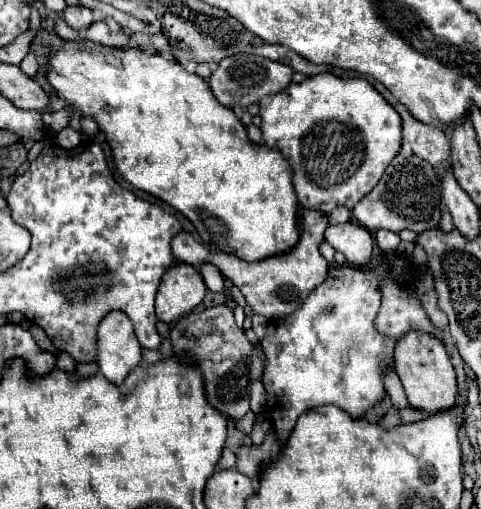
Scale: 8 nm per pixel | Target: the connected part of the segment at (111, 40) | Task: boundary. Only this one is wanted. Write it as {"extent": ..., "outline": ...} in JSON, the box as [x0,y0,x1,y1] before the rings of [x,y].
{"extent":[86,22,130,48],"outline":[[[94,22],[88,30],[86,30],[86,40],[90,40],[90,42],[98,42],[98,44],[102,44],[102,46],[110,46],[110,48],[120,48],[120,46],[124,46],[128,40],[130,40],[130,36],[126,34],[126,32],[110,32],[108,30],[108,26],[104,24],[104,22]]]}

